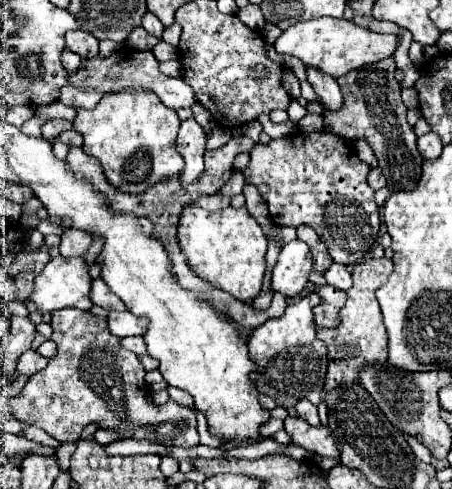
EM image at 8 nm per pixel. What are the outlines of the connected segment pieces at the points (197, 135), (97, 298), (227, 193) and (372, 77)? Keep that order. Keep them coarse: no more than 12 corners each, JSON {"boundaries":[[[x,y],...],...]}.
{"boundaries":[[[194,119],[182,121],[176,149],[186,161],[184,187],[202,175],[206,133]],[[98,277],[92,281],[90,299],[108,311],[126,311],[120,297],[104,287]],[[234,171],[229,181],[217,194],[234,197],[242,193],[244,175]],[[392,59],[338,77],[324,131],[364,139],[390,191],[412,191],[422,155]]]}

